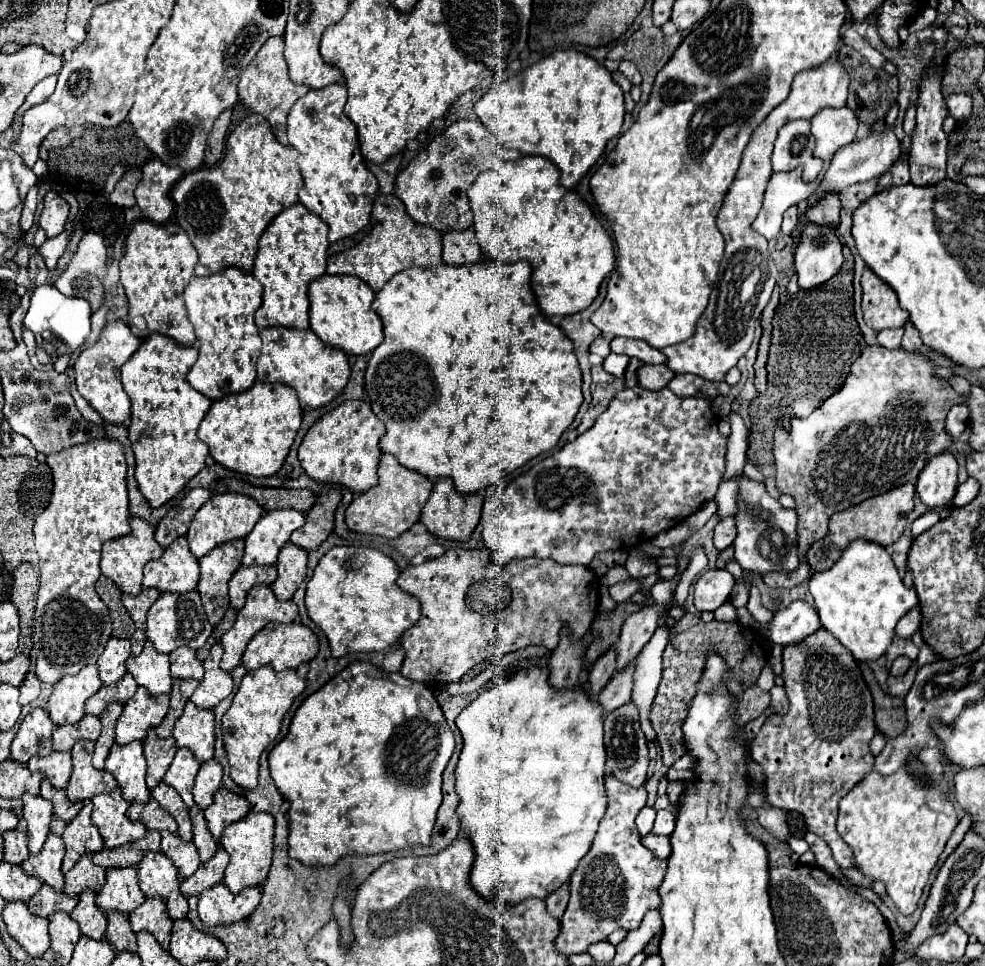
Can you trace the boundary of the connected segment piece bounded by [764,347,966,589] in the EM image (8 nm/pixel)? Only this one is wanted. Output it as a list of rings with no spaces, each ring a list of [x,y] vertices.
[[[866,347],[862,355],[852,363],[850,375],[846,377],[842,389],[828,397],[814,413],[804,419],[792,419],[790,429],[776,423],[774,429],[774,465],[776,465],[776,485],[780,493],[788,493],[796,501],[798,513],[798,551],[800,565],[792,573],[768,573],[764,583],[770,589],[784,589],[800,585],[810,579],[810,565],[806,553],[814,541],[822,539],[828,529],[828,519],[836,511],[844,511],[850,505],[862,503],[864,499],[886,493],[904,483],[916,483],[920,469],[934,455],[944,453],[952,445],[952,437],[944,431],[944,419],[952,405],[966,403],[948,381],[936,379],[932,375],[934,365],[920,353],[908,353],[904,349],[884,349]]]

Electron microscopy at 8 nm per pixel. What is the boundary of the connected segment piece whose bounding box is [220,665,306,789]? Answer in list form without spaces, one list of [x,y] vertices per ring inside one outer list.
[[[260,667],[244,675],[238,693],[232,699],[230,709],[222,717],[222,741],[230,763],[230,777],[242,789],[254,789],[258,785],[258,759],[262,751],[272,743],[280,731],[282,717],[290,709],[292,701],[304,691],[306,681],[296,675],[294,669],[274,671],[272,667]]]

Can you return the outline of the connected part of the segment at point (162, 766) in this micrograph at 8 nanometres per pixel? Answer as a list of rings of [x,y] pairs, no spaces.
[[[154,729],[148,731],[144,743],[144,755],[146,755],[146,761],[148,761],[148,771],[146,771],[146,783],[148,783],[148,789],[154,789],[164,773],[168,771],[172,759],[174,759],[174,753],[176,753],[176,743],[172,737],[168,739],[160,739]]]

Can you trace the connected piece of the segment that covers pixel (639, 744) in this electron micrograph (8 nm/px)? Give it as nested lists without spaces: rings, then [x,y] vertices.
[[[634,701],[624,703],[604,719],[604,745],[606,745],[606,771],[630,787],[642,787],[648,771],[648,745],[640,727],[640,715]]]

